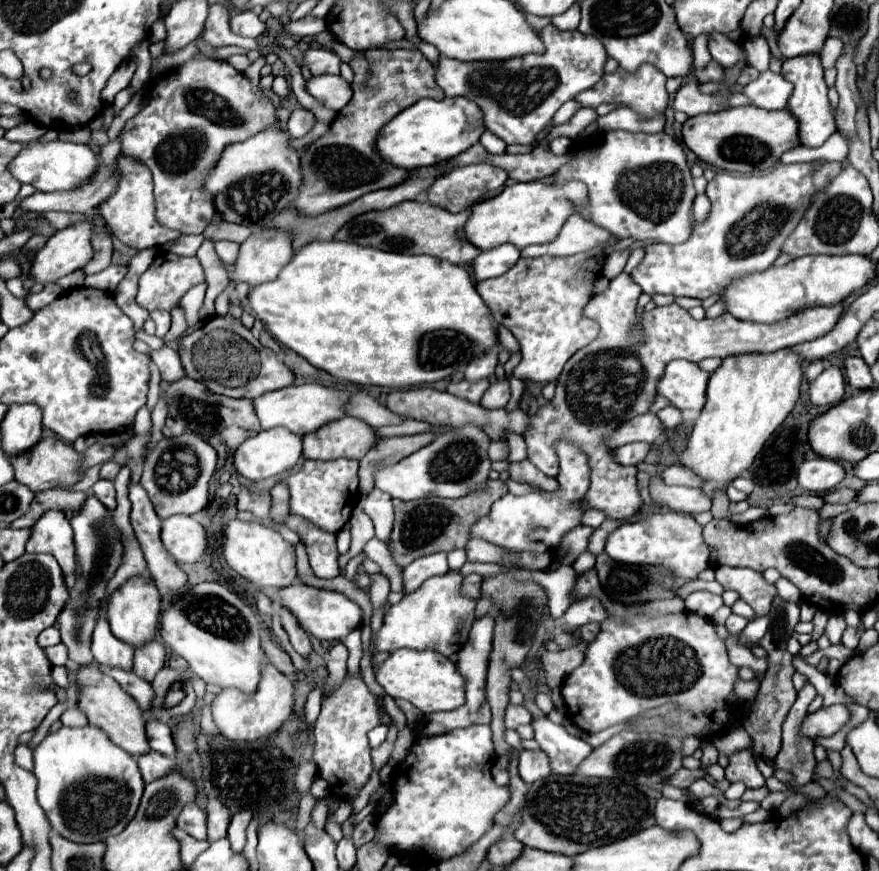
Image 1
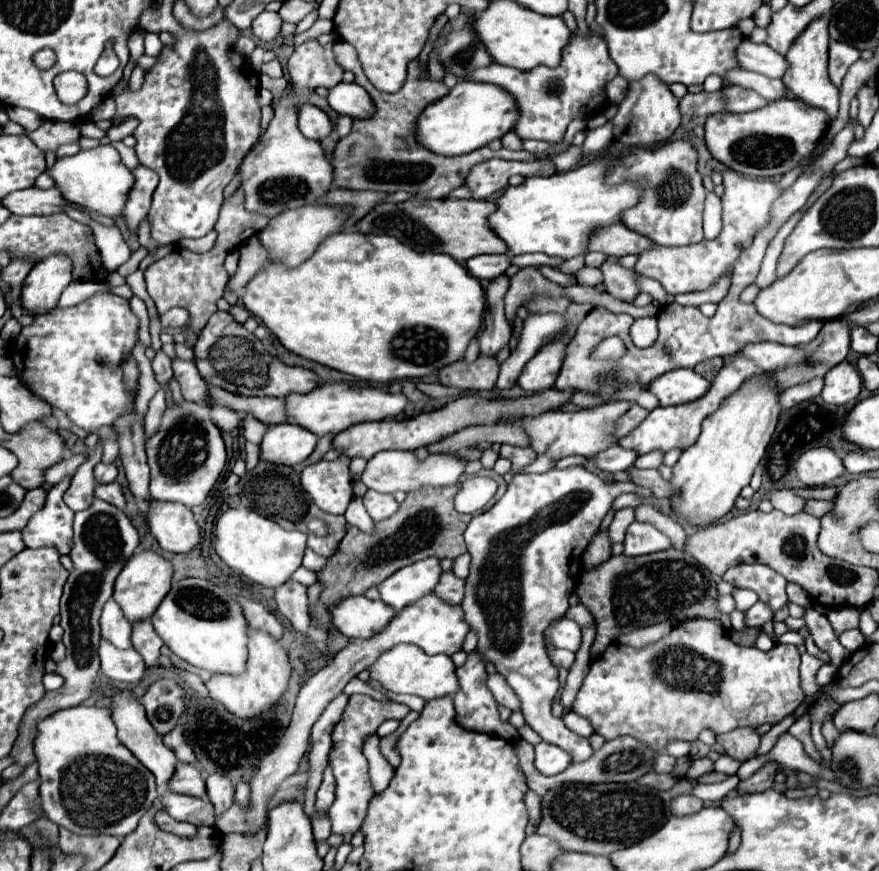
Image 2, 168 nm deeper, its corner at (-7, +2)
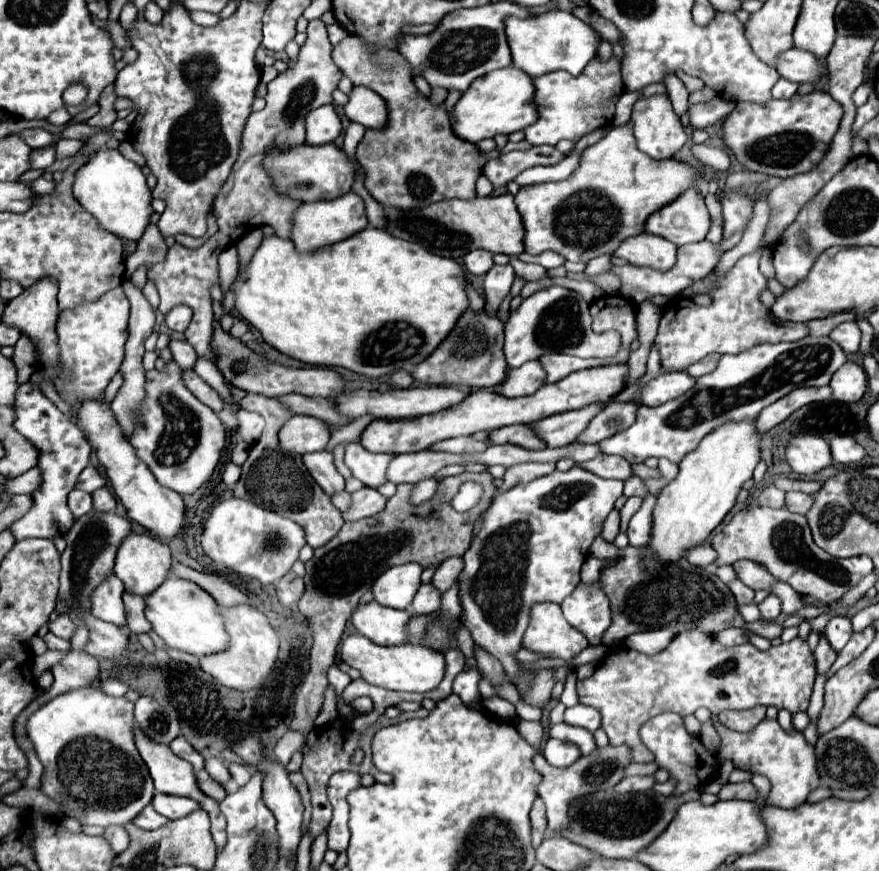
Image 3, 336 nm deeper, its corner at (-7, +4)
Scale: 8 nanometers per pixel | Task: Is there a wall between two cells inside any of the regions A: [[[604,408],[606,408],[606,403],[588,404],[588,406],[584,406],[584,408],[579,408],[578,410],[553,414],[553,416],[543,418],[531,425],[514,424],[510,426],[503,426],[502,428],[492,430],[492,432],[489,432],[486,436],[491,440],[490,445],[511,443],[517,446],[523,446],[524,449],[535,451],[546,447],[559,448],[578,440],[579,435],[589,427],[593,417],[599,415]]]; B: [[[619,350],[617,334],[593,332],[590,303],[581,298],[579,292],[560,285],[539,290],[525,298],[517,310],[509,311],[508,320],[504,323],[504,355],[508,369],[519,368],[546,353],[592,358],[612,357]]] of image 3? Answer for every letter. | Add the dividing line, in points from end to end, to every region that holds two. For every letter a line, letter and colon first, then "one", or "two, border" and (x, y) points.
A: two, border (531, 425), (539, 436), (547, 446)
B: one

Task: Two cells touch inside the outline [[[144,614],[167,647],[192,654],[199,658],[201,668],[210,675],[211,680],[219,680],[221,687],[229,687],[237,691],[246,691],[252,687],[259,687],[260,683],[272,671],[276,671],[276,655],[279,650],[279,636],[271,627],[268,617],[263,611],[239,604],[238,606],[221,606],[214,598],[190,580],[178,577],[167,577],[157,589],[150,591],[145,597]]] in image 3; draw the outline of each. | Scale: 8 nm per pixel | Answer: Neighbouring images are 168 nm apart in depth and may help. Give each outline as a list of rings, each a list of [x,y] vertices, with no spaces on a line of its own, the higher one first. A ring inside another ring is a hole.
[[[167,577],[157,589],[150,591],[145,597],[144,614],[167,647],[200,657],[208,654],[218,654],[228,647],[228,635],[224,629],[223,617],[218,613],[218,604],[214,598],[190,580],[178,577]]]
[[[247,604],[229,607],[218,605],[218,613],[223,617],[224,629],[228,635],[228,647],[218,654],[198,657],[200,667],[210,675],[213,682],[214,680],[223,682],[219,684],[221,687],[237,691],[259,687],[268,675],[272,675],[272,671],[276,671],[276,655],[280,645],[277,632],[271,627],[263,611]]]

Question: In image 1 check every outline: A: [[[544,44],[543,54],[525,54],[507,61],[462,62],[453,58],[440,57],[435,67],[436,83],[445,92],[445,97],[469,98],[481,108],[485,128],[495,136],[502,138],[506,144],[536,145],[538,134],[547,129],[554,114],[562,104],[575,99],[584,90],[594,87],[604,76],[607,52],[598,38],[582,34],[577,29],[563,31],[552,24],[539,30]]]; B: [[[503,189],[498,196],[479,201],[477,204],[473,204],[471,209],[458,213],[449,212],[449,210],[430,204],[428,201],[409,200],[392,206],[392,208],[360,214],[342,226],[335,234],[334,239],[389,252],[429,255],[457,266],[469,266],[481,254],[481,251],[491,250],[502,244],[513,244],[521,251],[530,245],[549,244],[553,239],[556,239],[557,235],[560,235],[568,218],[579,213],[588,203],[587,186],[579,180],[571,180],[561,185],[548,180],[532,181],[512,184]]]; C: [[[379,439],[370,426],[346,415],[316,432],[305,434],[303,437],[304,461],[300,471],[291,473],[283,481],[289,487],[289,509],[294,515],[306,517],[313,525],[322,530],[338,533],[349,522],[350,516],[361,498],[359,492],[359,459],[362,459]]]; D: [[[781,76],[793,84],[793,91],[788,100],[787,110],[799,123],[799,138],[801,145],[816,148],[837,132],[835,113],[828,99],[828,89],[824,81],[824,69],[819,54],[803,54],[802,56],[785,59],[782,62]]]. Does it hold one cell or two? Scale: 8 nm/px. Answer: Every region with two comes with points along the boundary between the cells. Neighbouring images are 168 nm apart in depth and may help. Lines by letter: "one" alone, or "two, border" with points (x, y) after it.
A: one
B: two, border (471, 209), (463, 225), (464, 236), (480, 251)
C: two, border (307, 459), (327, 460), (347, 457), (358, 461)
D: one

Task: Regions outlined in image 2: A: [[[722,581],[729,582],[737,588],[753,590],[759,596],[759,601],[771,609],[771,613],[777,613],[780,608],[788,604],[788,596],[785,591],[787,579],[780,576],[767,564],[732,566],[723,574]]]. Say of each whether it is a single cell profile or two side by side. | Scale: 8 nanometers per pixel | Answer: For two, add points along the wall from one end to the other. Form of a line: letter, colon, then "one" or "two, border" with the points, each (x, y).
A: one

